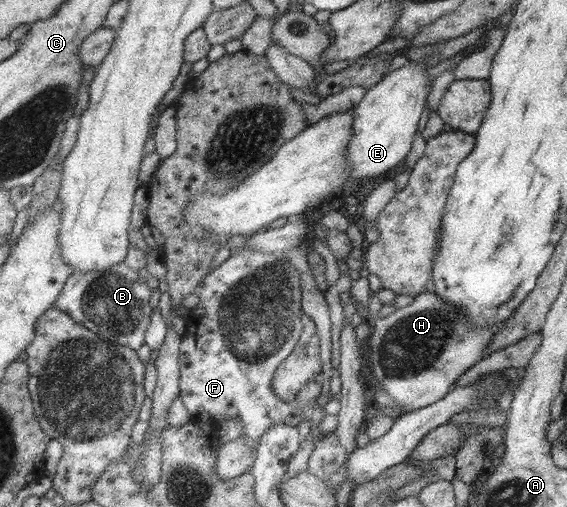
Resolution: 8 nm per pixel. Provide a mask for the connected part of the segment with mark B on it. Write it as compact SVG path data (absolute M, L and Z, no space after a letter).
M122 262L98 271L72 272L56 296L53 307L62 309L68 317L102 339L136 351L144 344L144 332L149 325L150 296L150 289L139 281L137 271Z

